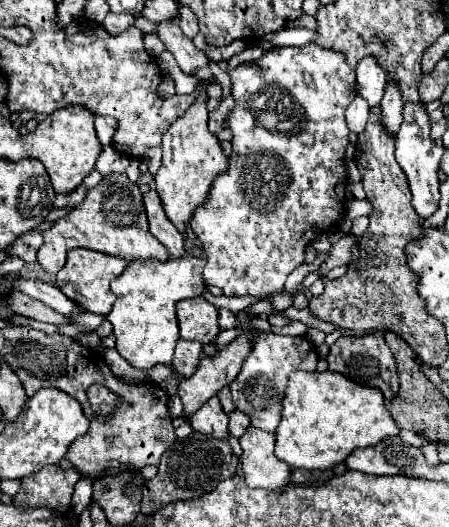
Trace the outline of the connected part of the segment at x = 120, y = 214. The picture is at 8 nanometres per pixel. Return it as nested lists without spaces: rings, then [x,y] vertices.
[[[112,172],[102,176],[100,184],[86,192],[82,204],[72,208],[64,218],[56,220],[48,230],[44,230],[44,244],[38,250],[38,262],[48,274],[56,274],[64,262],[66,252],[72,248],[90,248],[96,252],[120,256],[128,262],[132,260],[168,260],[168,250],[150,234],[142,192],[136,182],[130,182],[126,174]]]

